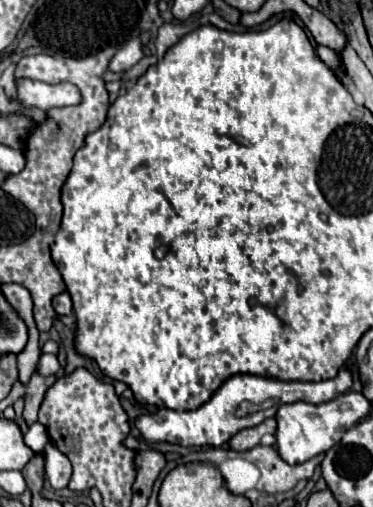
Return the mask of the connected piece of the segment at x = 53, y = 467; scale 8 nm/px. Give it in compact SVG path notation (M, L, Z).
M48 441L44 447L44 463L46 463L46 477L48 477L50 485L54 489L64 489L70 481L72 465L70 465L68 457L64 453L60 453L60 449L56 449L56 445L52 445L52 441Z

